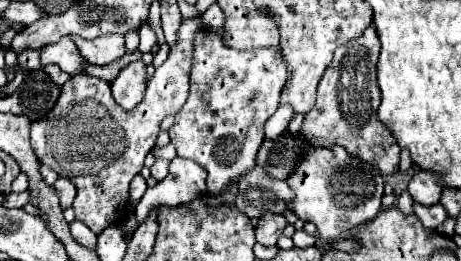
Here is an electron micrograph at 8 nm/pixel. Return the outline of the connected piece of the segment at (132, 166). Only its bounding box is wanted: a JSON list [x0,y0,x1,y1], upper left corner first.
[32,18,200,234]

